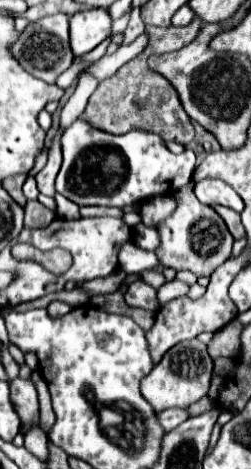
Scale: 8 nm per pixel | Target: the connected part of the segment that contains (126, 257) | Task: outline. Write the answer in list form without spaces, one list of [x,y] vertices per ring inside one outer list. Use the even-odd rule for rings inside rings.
[[[128,243],[122,251],[120,251],[120,267],[126,273],[140,273],[146,269],[156,269],[158,257],[154,251],[144,251],[134,243]]]

